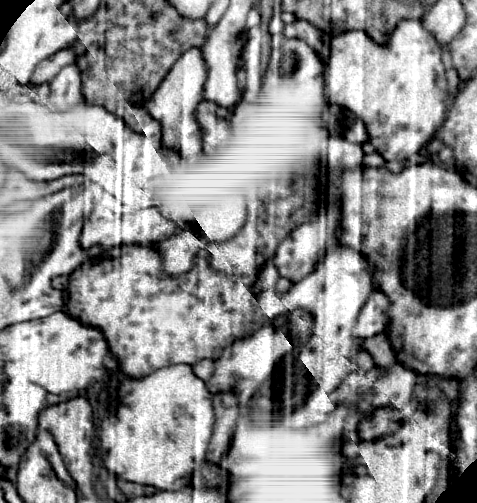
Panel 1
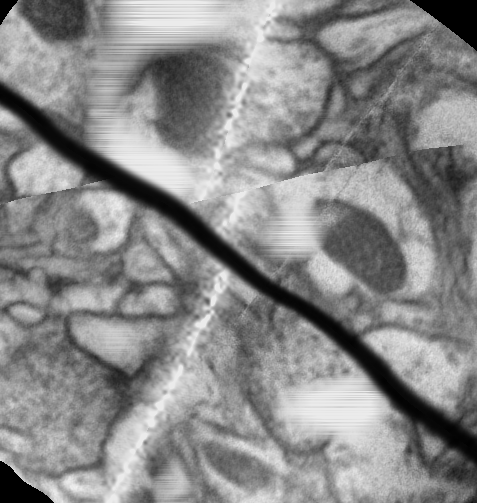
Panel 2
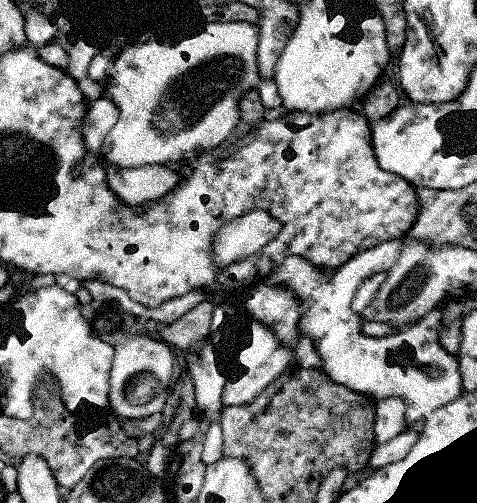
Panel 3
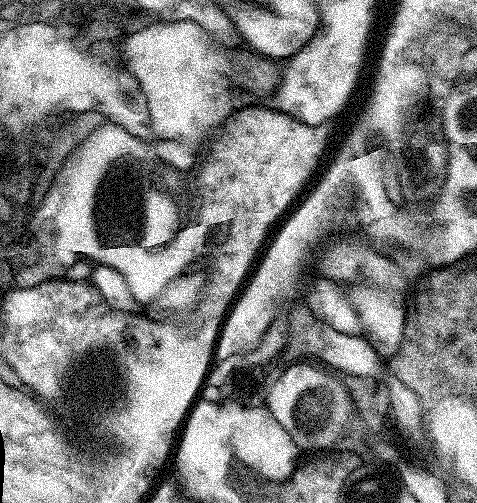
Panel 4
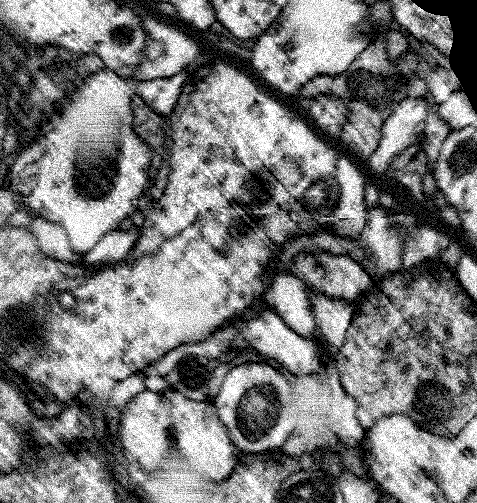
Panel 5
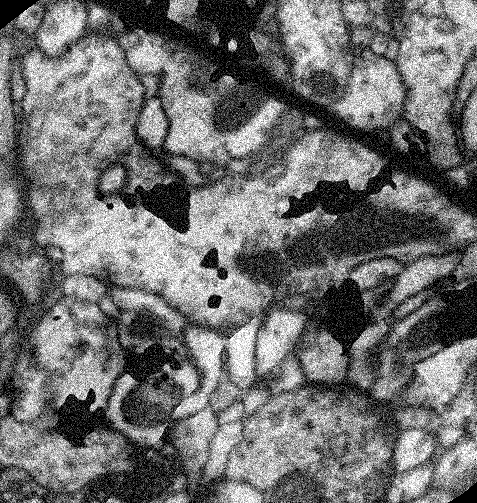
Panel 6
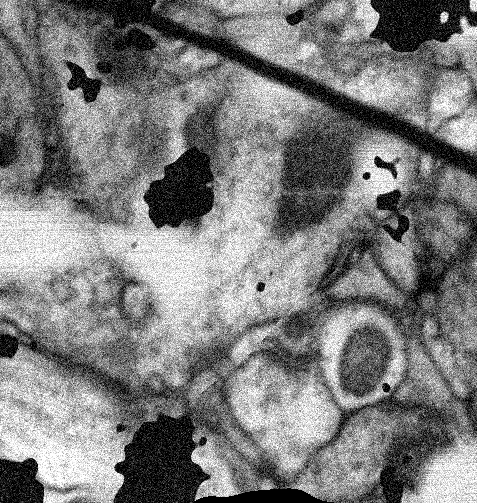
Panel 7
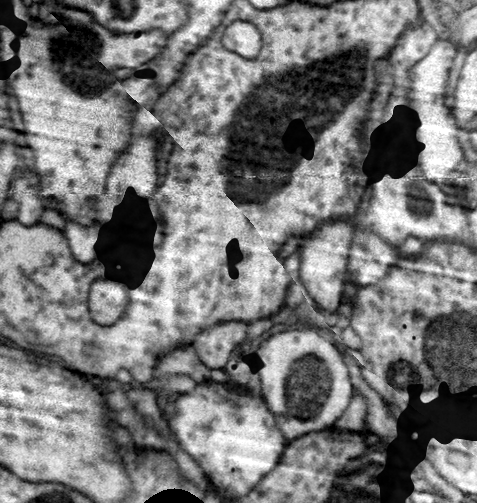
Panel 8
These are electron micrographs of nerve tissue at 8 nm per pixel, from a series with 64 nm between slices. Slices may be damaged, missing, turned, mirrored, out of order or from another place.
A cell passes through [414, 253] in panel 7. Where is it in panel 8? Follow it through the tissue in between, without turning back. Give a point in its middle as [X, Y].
[324, 257]

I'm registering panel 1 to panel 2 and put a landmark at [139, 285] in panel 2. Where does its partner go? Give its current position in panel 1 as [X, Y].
[232, 118]

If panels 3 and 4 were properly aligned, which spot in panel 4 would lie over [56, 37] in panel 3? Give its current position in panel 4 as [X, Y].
[15, 263]

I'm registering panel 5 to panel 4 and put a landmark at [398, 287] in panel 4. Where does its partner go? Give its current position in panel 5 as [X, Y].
[350, 287]

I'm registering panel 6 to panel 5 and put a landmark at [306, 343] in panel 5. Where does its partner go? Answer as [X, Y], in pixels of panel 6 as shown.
[255, 366]

